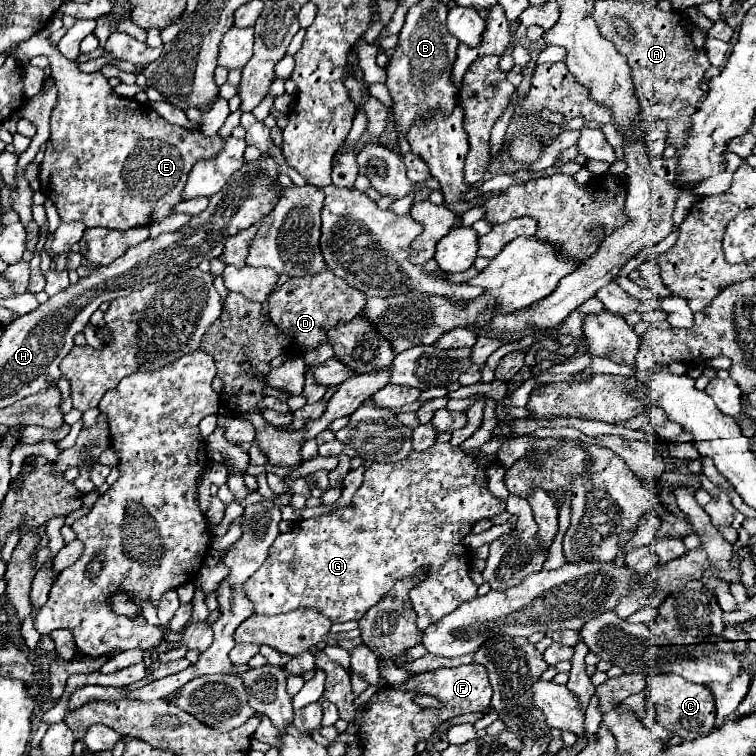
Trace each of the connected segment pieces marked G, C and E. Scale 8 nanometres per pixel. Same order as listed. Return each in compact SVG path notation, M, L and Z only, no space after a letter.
M433 444L431 448L423 450L423 452L411 452L409 458L401 460L401 462L395 462L395 464L371 464L365 474L363 474L363 484L361 488L355 492L353 500L349 506L333 512L333 514L327 514L327 516L319 516L319 518L311 518L311 520L301 520L293 526L291 532L287 534L279 534L275 538L275 542L271 544L269 548L269 556L267 556L267 562L247 580L245 584L245 592L247 596L251 598L253 606L255 606L255 612L257 614L283 614L283 612L291 612L295 608L317 608L319 612L323 612L325 616L329 616L331 622L349 622L349 620L361 620L363 614L375 606L395 584L395 580L401 580L405 576L411 576L415 574L419 568L429 568L427 572L427 578L423 578L413 590L411 590L411 606L417 614L417 626L421 630L425 630L427 626L435 624L437 620L441 620L443 616L451 614L459 604L471 600L477 596L477 584L469 578L469 564L471 564L471 558L469 558L469 550L465 548L463 544L463 538L469 534L469 530L473 528L473 524L477 524L479 520L491 520L493 516L497 514L503 514L505 512L505 502L495 498L489 488L487 488L487 470L483 464L477 464L475 458L467 456L461 448L455 448L451 444Z
M657 674L647 684L647 696L657 708L659 724L671 732L677 732L683 740L695 740L707 736L715 728L715 698L711 696L709 686L683 680L675 674Z
M49 28L37 32L31 40L23 42L15 56L19 62L27 64L31 54L43 54L49 58L51 76L57 82L57 104L51 112L51 138L47 140L45 158L41 162L41 192L53 200L63 222L81 220L87 228L103 226L129 230L133 226L149 226L161 222L173 214L173 206L181 202L181 192L187 182L187 174L199 160L211 160L221 150L221 136L201 136L185 128L173 126L151 110L149 104L137 100L119 98L113 94L107 78L101 72L85 74L79 70L75 60L67 60L55 44L49 40Z

